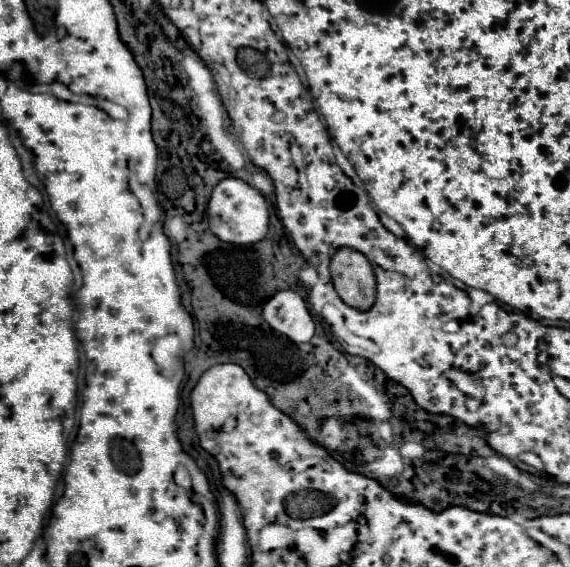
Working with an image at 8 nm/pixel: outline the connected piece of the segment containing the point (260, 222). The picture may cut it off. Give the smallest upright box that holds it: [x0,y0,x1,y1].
[209,177,269,245]

